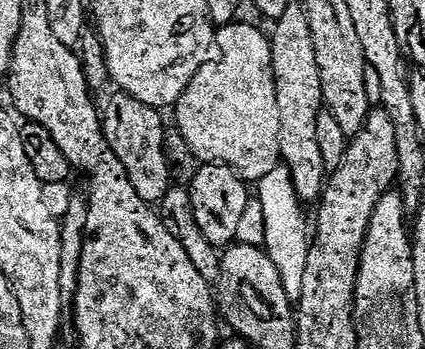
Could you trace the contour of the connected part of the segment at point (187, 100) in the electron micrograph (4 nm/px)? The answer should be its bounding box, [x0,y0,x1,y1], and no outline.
[174,23,282,183]

